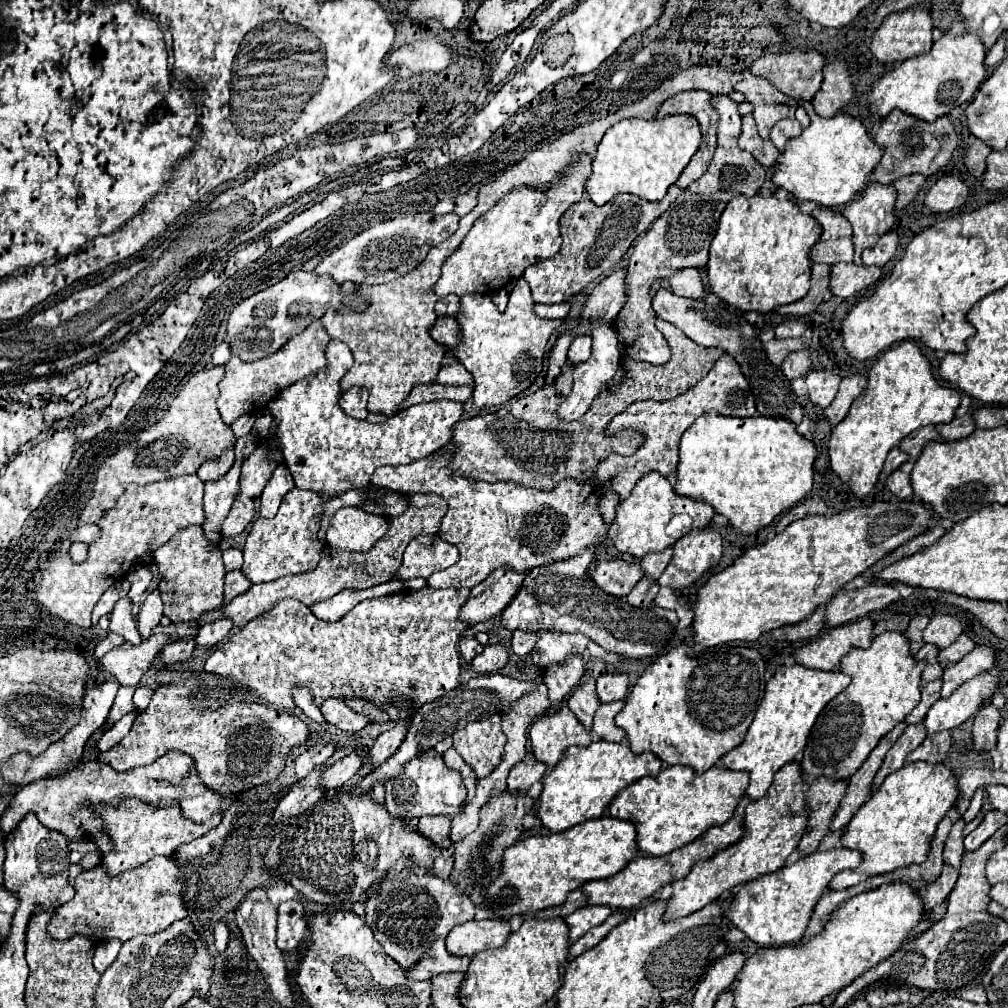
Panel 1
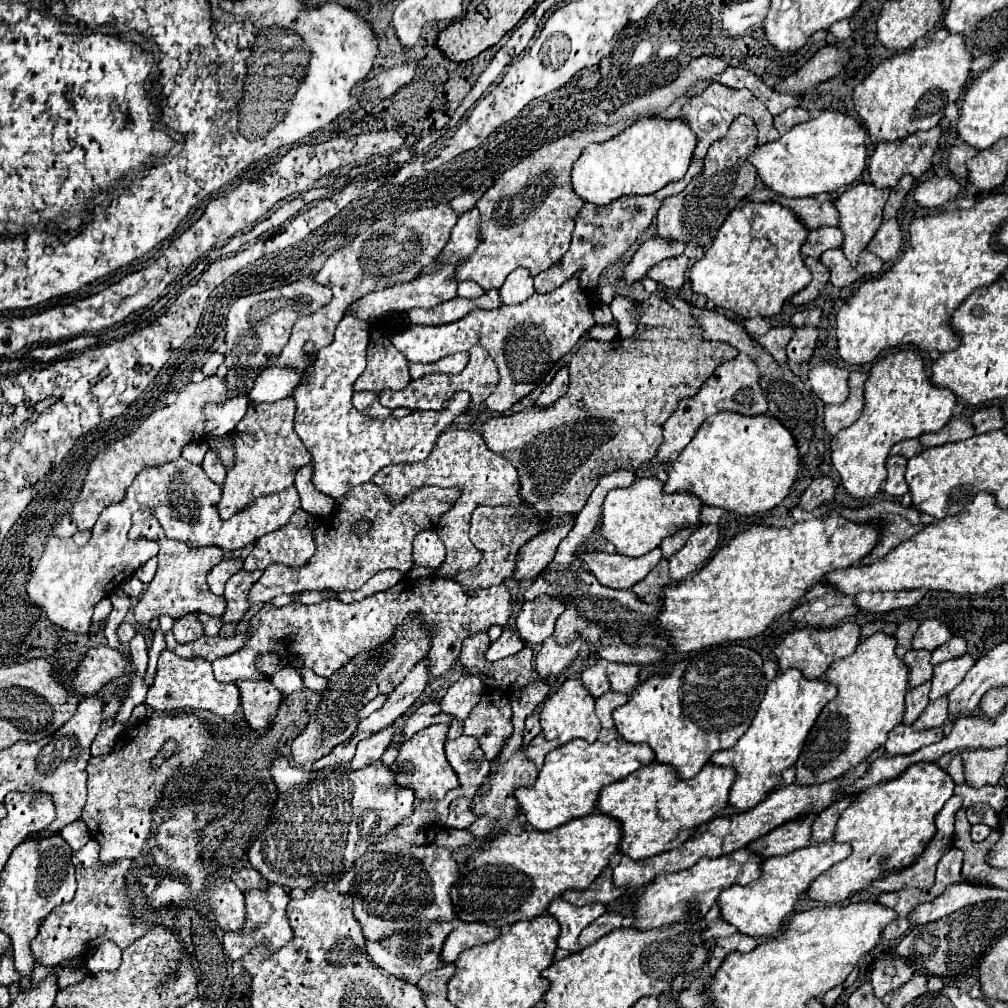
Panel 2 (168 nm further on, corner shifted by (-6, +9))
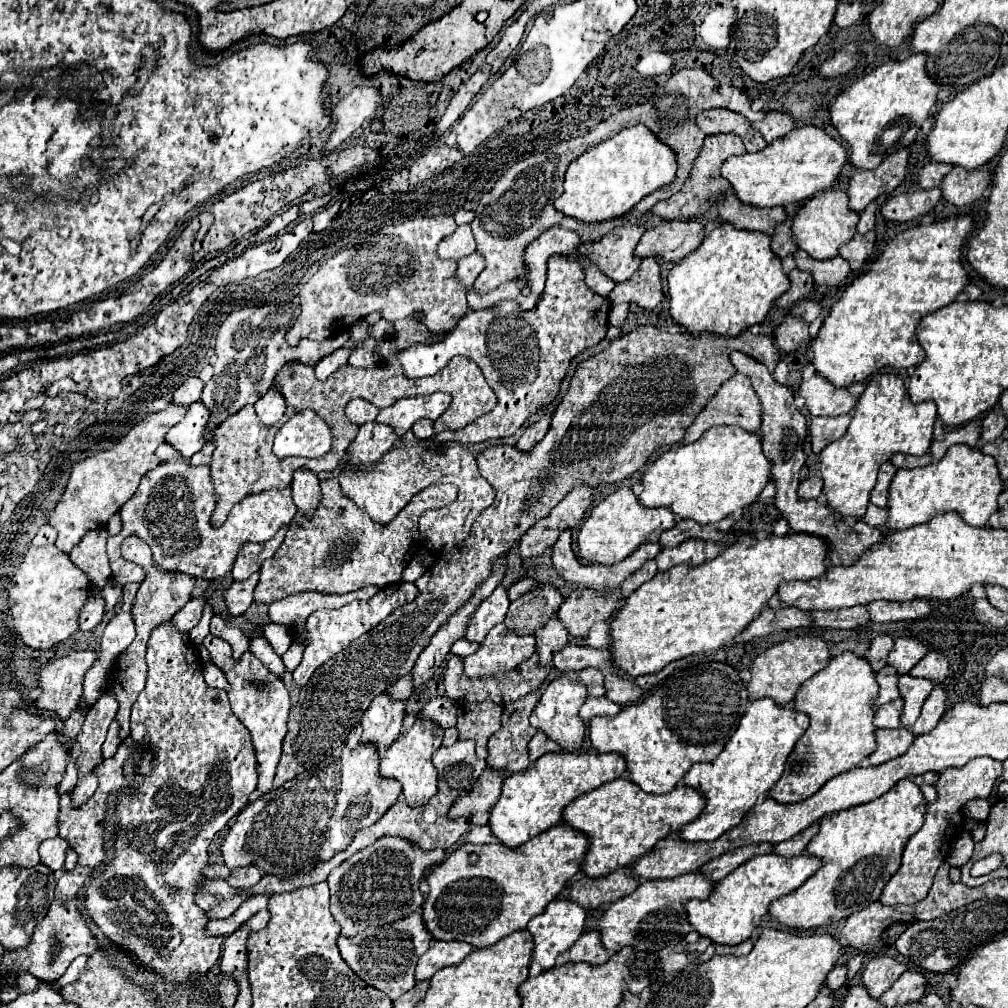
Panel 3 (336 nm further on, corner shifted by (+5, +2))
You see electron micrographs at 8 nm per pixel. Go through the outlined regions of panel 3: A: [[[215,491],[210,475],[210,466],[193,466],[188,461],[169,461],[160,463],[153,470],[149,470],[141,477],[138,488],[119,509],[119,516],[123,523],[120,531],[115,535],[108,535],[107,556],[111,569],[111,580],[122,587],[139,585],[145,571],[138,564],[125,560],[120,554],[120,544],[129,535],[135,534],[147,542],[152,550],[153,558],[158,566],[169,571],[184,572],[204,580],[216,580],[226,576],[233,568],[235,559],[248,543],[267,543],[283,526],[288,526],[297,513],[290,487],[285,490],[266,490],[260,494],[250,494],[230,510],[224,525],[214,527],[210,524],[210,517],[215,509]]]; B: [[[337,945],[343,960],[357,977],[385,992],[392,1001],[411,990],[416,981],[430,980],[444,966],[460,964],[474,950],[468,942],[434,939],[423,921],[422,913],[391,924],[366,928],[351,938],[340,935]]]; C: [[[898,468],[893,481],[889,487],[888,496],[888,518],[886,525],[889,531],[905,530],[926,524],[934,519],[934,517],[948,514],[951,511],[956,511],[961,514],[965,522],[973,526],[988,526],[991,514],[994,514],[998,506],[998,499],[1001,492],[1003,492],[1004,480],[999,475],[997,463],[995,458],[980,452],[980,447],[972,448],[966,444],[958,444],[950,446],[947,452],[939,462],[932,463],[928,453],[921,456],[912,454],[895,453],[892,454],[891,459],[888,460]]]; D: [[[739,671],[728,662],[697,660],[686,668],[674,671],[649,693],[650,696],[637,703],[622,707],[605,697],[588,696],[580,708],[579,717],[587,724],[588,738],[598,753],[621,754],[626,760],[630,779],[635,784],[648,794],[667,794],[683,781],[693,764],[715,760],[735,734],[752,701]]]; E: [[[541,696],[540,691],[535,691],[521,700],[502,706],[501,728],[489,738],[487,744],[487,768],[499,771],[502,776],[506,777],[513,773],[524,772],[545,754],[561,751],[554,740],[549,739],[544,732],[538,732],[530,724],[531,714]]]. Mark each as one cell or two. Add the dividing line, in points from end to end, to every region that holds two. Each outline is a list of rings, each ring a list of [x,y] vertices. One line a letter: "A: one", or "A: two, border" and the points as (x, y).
A: one
B: two, border (434, 939), (417, 960), (414, 972), (416, 980)
C: two, border (931, 463), (911, 468), (898, 468)
D: two, border (622, 707), (615, 715), (595, 716), (586, 723)
E: two, border (537, 730), (527, 745), (528, 761), (530, 764)

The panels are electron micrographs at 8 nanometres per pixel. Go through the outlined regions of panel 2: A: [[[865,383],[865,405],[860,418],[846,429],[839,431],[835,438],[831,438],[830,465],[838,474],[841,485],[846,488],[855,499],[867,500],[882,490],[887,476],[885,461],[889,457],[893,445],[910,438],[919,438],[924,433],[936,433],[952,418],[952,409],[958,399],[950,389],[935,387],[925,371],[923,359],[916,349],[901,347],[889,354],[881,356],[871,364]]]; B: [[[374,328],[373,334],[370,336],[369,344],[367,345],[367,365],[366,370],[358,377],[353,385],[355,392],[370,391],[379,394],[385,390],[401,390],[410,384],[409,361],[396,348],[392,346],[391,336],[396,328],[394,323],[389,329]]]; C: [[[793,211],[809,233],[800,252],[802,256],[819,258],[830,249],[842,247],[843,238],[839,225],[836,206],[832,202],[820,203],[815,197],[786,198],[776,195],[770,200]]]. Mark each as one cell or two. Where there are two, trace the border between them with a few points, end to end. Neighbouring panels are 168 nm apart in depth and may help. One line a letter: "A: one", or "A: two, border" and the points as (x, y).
A: one
B: one
C: two, border (836, 226), (821, 225), (809, 230)

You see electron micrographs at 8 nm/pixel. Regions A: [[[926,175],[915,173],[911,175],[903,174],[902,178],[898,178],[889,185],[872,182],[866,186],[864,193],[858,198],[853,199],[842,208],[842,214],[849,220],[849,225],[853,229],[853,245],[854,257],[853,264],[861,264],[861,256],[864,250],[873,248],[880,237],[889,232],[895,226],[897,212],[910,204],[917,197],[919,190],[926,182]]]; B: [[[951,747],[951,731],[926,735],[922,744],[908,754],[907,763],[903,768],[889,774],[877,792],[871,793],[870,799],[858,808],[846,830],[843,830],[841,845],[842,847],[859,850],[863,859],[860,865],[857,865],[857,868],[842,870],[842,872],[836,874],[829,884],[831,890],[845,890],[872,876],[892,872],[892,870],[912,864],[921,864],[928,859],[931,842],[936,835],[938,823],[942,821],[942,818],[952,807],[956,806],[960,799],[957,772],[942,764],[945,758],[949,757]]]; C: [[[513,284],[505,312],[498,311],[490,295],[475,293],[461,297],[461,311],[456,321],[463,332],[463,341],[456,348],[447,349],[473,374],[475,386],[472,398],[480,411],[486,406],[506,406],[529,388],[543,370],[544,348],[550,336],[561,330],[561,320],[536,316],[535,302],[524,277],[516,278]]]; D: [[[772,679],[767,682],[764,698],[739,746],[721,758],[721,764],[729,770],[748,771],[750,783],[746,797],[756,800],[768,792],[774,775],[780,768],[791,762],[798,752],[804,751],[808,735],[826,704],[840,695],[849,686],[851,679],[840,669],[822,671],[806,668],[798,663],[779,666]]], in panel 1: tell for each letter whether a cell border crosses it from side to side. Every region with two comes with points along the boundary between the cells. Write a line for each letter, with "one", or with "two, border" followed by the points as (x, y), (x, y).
A: two, border (891, 183), (896, 190), (894, 208), (896, 212)
B: two, border (907, 763), (917, 760), (941, 763)
C: one
D: one

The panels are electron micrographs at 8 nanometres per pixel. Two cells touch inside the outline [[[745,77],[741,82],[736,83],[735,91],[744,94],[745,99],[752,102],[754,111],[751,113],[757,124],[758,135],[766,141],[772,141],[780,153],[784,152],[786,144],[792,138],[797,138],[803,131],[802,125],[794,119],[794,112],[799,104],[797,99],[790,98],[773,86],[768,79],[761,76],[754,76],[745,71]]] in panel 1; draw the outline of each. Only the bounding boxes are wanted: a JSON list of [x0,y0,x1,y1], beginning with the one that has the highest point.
[[735,71,799,141],[770,119,803,153]]

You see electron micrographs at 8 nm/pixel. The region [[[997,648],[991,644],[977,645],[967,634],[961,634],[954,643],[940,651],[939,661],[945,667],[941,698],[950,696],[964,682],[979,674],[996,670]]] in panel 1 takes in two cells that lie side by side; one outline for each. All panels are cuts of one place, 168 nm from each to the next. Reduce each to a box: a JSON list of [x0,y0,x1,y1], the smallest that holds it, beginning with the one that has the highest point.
[[939,633,976,667],[941,644,997,698]]

